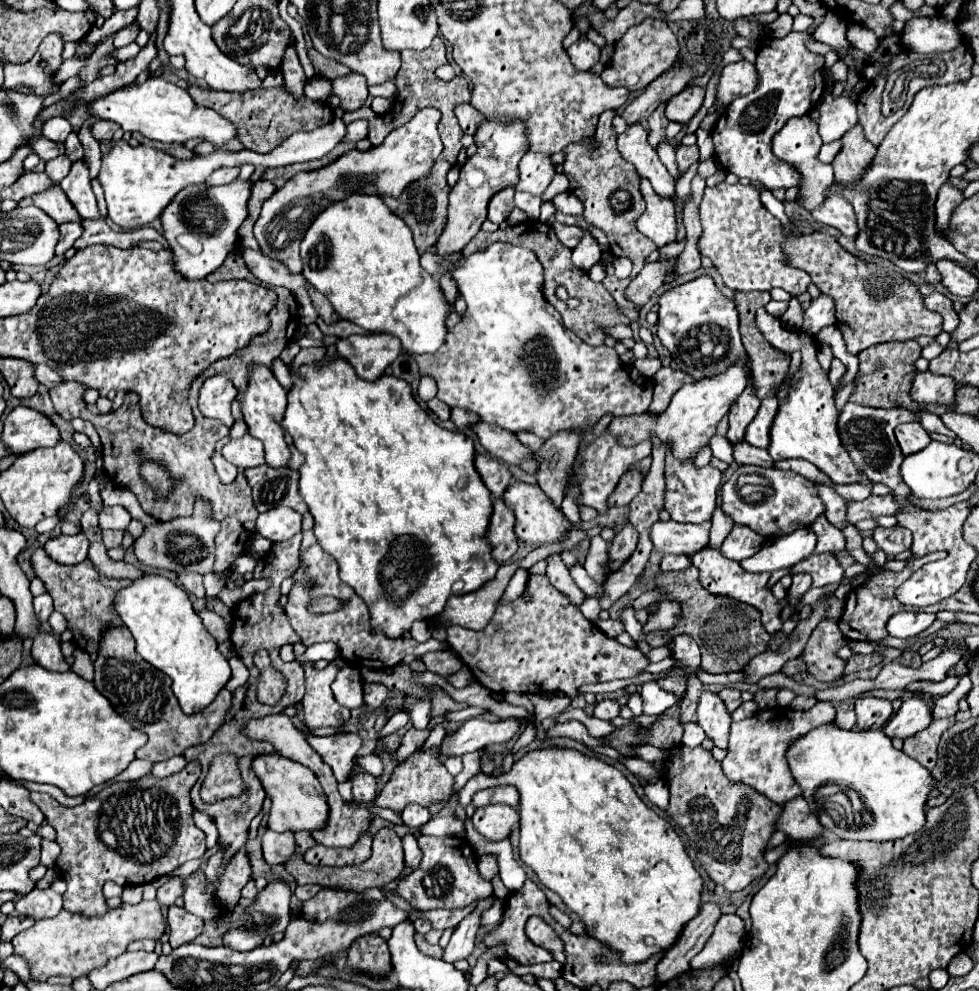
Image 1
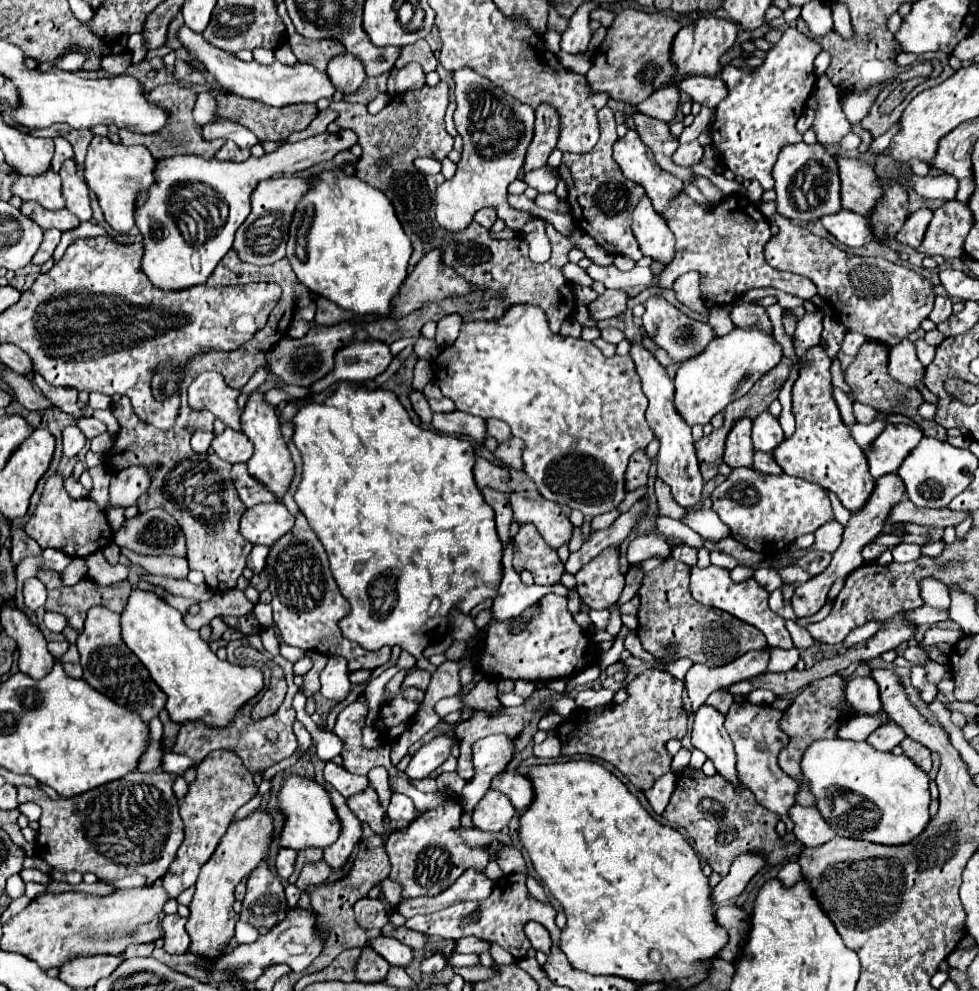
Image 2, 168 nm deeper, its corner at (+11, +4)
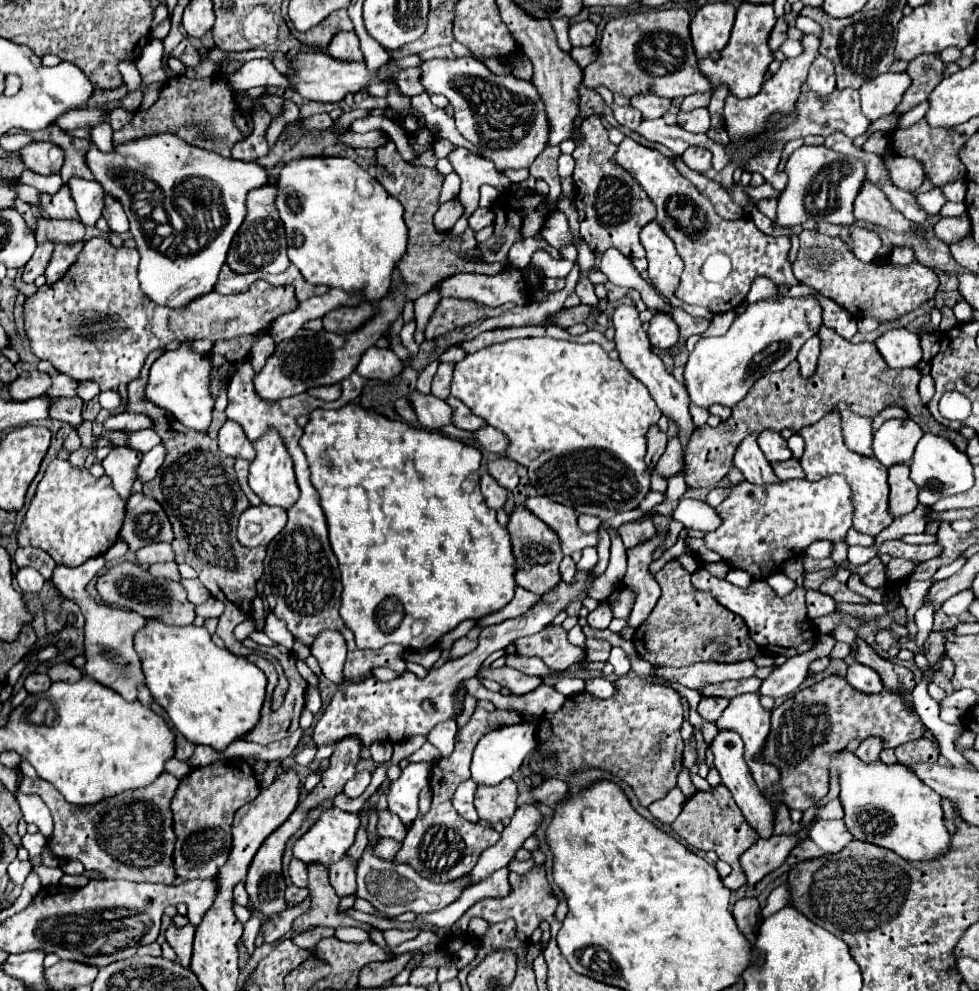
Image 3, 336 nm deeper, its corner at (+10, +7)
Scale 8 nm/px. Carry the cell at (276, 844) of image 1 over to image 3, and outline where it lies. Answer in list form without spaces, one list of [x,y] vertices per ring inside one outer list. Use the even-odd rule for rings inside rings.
[[[292,859],[288,873],[290,873],[290,879],[296,887],[306,887],[308,885],[308,867],[302,865],[302,861]]]

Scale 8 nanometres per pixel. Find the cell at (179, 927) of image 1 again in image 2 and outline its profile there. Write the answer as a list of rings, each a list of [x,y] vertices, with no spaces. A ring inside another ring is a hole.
[[[167,914],[161,922],[163,926],[163,940],[165,940],[165,946],[163,950],[169,952],[169,954],[181,954],[181,952],[187,952],[189,950],[189,934],[185,930],[185,924],[187,924],[187,918],[179,916],[179,914]]]

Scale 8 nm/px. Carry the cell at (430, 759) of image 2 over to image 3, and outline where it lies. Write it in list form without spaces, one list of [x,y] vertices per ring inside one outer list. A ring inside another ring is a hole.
[[[408,763],[402,775],[388,787],[388,809],[396,813],[404,825],[410,825],[418,815],[418,793],[428,785],[430,763]]]

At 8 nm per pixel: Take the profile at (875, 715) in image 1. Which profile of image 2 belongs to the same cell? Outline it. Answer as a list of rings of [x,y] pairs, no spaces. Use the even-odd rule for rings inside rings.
[[[871,676],[865,678],[855,678],[847,684],[845,688],[845,698],[849,706],[855,712],[861,714],[875,714],[881,710],[881,700],[879,700],[879,688],[877,682]]]

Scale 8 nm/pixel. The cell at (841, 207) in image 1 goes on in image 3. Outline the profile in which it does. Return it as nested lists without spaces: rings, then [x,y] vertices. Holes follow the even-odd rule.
[[[856,225],[850,227],[850,235],[852,235],[852,251],[854,255],[864,261],[864,263],[872,263],[876,261],[876,253],[882,245],[880,237],[876,231],[868,231],[868,229],[860,229]]]

